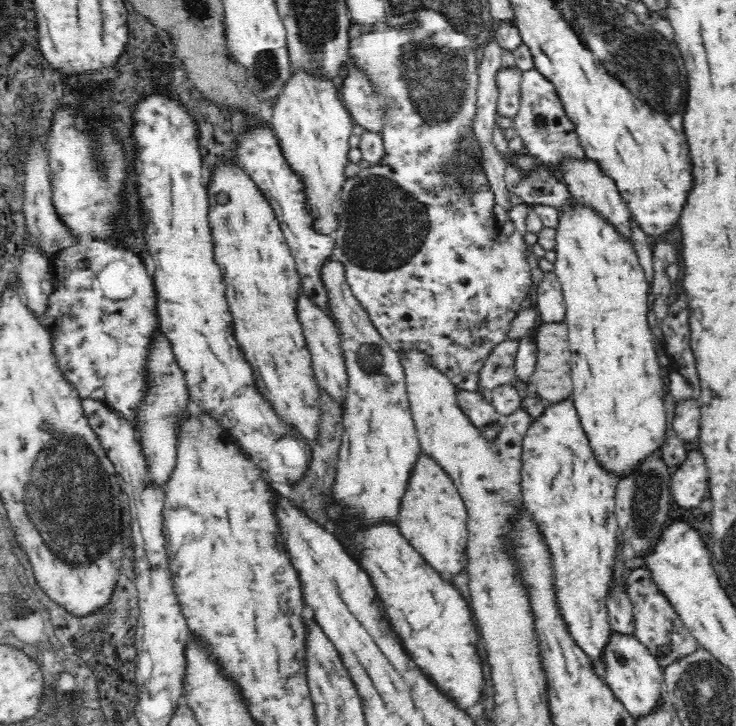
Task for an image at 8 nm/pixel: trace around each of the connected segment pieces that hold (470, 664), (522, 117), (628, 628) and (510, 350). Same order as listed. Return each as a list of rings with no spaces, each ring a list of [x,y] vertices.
[[[398,527],[374,528],[360,536],[363,546],[366,547],[366,572],[371,582],[383,596],[387,604],[387,614],[391,617],[391,626],[395,627],[398,639],[410,658],[422,670],[424,676],[434,684],[436,688],[450,698],[460,710],[468,710],[472,706],[480,704],[486,690],[486,678],[484,678],[484,666],[482,658],[478,655],[478,634],[472,621],[470,607],[463,599],[461,593],[450,581],[444,581],[440,575],[432,569],[420,554],[412,548],[412,545],[404,538]]]
[[[535,67],[523,72],[521,99],[513,120],[513,128],[522,138],[523,152],[533,156],[536,165],[549,168],[560,181],[568,162],[588,159],[576,132],[576,124],[568,117],[555,84]]]
[[[615,586],[611,595],[608,608],[614,632],[618,635],[634,637],[636,627],[630,598],[619,586]]]
[[[504,340],[492,350],[484,360],[478,372],[477,391],[489,395],[500,386],[511,384],[517,376],[515,357],[518,351],[517,341]]]

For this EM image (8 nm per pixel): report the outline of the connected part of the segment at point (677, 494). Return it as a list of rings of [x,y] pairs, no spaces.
[[[696,451],[688,453],[687,460],[678,470],[672,472],[669,489],[673,503],[684,510],[698,508],[708,494],[704,458]]]

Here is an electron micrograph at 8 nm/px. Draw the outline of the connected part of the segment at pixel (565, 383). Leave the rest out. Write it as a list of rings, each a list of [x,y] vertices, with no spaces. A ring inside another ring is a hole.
[[[543,323],[535,331],[538,336],[538,358],[535,371],[531,374],[532,383],[538,389],[538,395],[550,404],[561,403],[573,398],[573,383],[571,379],[570,340],[565,323]]]

